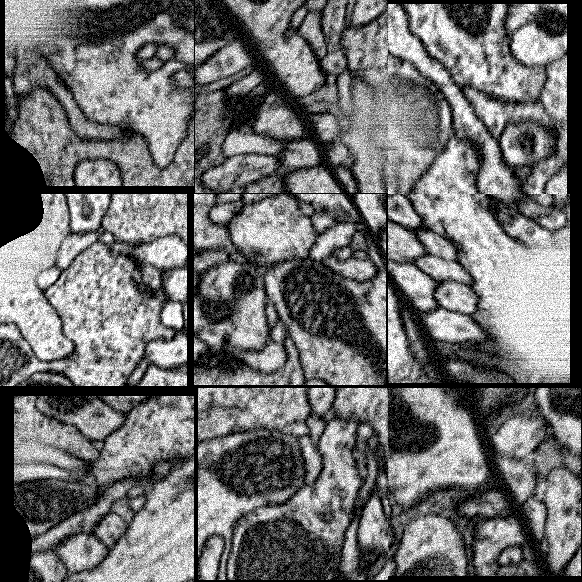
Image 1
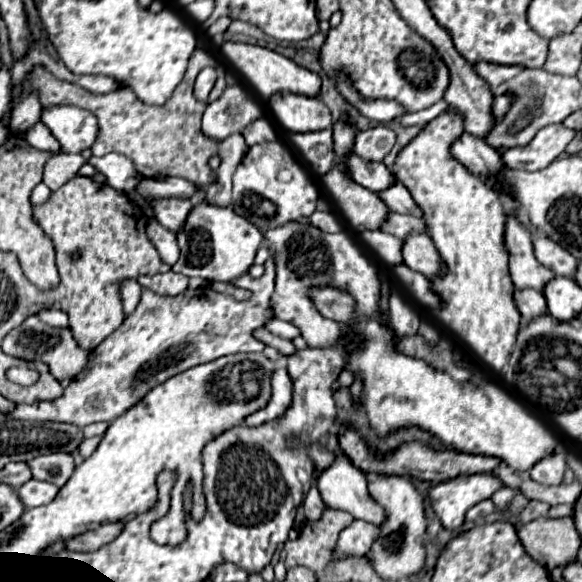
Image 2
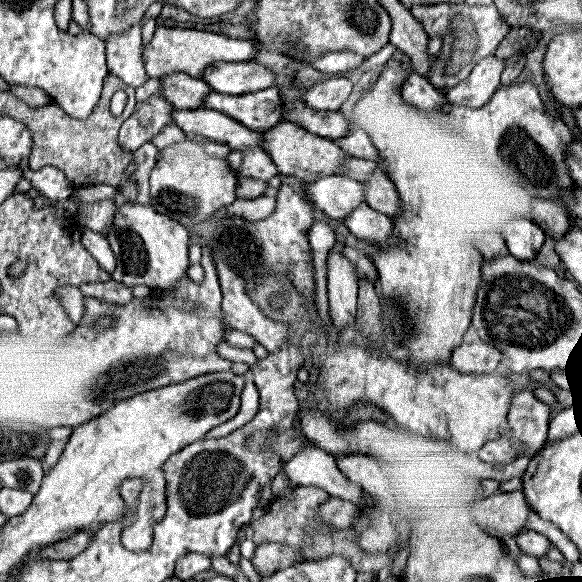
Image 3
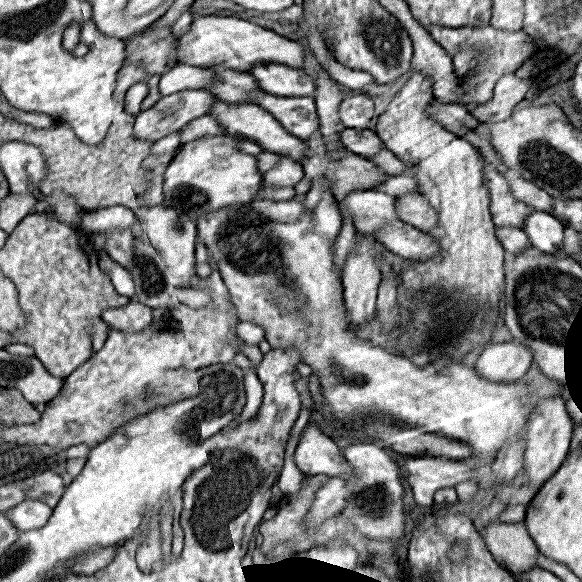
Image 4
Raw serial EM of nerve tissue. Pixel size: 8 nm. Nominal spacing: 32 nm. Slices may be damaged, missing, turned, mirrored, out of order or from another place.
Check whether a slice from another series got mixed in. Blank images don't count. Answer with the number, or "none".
none

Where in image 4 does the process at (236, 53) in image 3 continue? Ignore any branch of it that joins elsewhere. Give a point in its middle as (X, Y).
(217, 42)

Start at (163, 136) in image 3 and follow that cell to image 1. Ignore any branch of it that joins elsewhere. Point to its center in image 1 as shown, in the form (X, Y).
(271, 187)

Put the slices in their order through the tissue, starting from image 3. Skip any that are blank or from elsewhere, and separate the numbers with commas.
3, 2, 4, 1

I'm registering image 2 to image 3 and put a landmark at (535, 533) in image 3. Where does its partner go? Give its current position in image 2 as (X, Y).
(581, 565)

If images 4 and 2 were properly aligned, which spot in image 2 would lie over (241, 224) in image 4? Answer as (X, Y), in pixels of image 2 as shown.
(303, 235)

